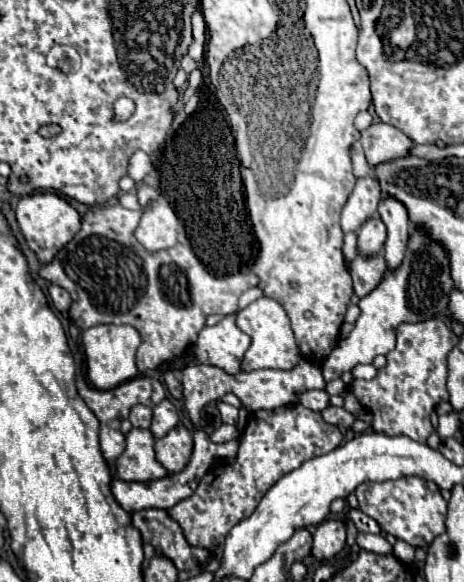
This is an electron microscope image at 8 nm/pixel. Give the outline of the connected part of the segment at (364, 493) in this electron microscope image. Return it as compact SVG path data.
M403 477L397 481L383 481L383 483L363 483L355 489L359 499L359 509L375 519L379 527L413 545L429 545L437 535L445 531L445 515L447 515L447 501L441 497L439 487L433 481L425 481L421 477Z

